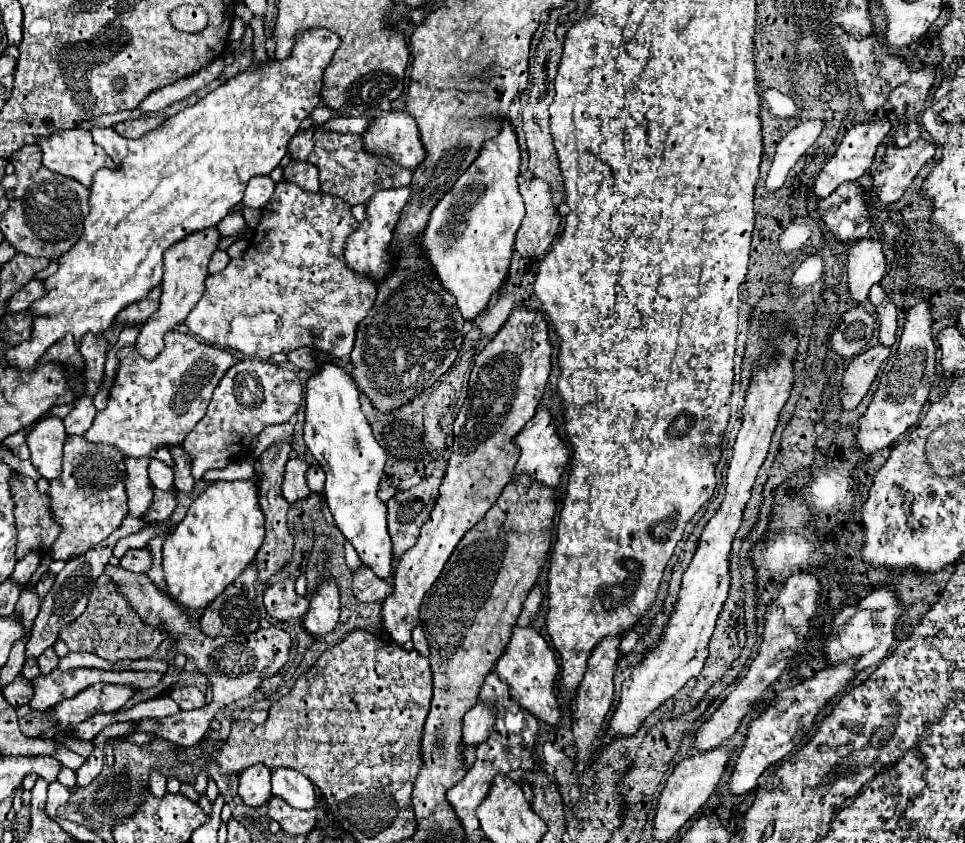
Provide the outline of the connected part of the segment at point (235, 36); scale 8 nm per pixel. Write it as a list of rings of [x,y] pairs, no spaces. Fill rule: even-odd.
[[[234,16],[231,23],[229,41],[241,40],[244,33],[245,33],[245,26],[243,21],[238,16]]]

